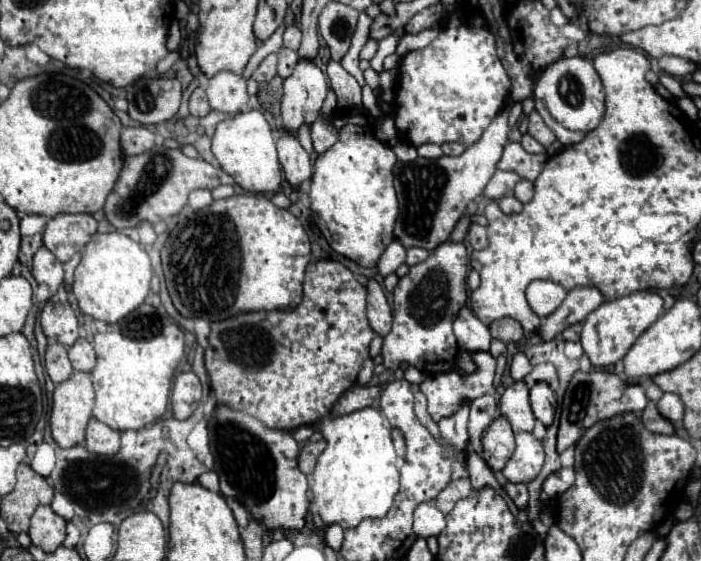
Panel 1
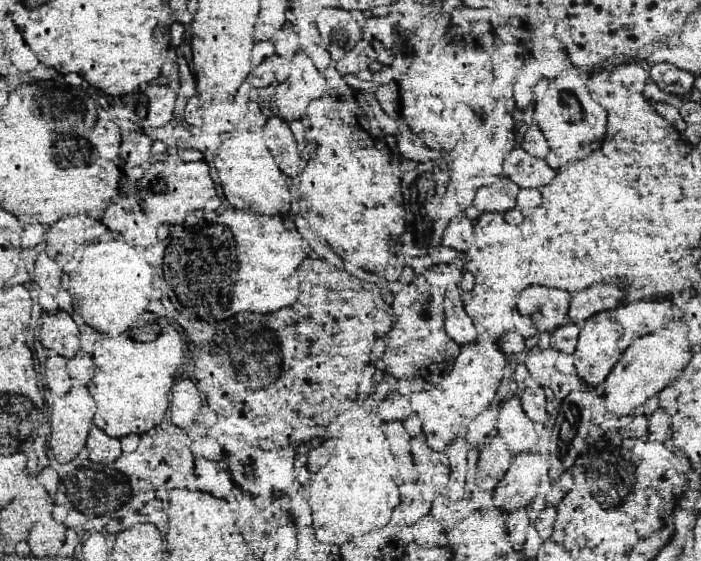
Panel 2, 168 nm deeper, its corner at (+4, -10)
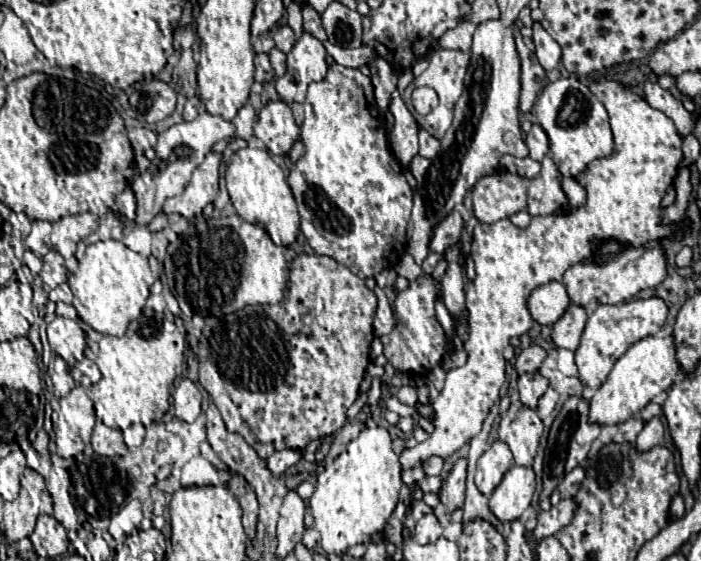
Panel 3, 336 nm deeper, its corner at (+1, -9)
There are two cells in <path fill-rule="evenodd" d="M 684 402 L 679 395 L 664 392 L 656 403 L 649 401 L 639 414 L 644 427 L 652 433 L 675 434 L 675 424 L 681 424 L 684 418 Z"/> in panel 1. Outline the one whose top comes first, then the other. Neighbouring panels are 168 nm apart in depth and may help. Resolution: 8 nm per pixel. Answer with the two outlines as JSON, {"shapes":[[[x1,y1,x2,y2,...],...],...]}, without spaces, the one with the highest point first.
{"shapes":[[[664,392,662,398,656,402,660,415,672,424,681,424,684,418,684,402,679,395,672,392]],[[653,401,648,402,646,408,642,410,639,416,642,423,644,423,644,427,648,429,648,431,652,431,652,433,661,433,663,435,675,434,674,424,660,415,656,403]]]}

